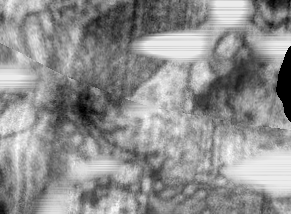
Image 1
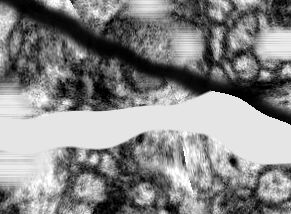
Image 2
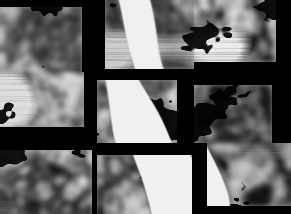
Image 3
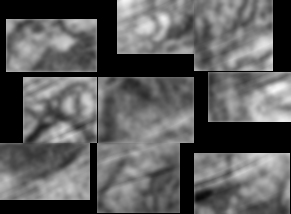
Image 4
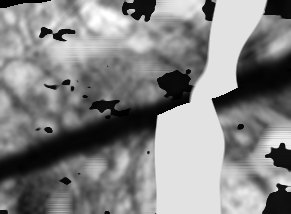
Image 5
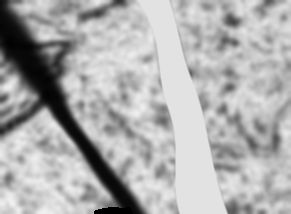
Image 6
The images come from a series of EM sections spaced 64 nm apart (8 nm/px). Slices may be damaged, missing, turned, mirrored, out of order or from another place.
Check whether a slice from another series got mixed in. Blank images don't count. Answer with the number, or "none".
6

